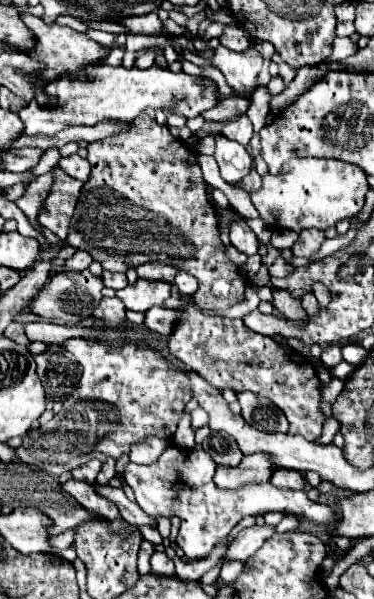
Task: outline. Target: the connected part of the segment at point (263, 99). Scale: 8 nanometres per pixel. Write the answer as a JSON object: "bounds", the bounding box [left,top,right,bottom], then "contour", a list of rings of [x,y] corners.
{"bounds":[246,85,272,133],"contour":[[[260,85],[256,89],[256,93],[252,95],[252,103],[250,103],[250,109],[246,111],[246,115],[250,117],[256,133],[266,125],[266,115],[270,113],[270,99],[272,99],[272,95],[266,85]]]}

